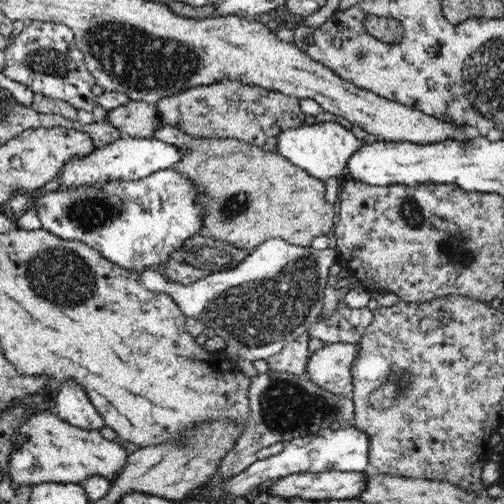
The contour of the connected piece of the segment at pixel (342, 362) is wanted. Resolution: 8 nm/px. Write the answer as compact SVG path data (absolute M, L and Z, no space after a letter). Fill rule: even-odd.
M358 344L324 345L313 352L306 364L306 374L312 383L335 395L352 393L352 362L358 354Z

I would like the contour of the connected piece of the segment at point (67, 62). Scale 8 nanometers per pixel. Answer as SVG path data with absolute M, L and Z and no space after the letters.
M32 20L16 34L5 50L4 74L8 78L28 87L33 93L48 98L62 99L78 110L92 112L97 97L92 93L96 79L87 71L83 52L78 50L73 30L56 22Z

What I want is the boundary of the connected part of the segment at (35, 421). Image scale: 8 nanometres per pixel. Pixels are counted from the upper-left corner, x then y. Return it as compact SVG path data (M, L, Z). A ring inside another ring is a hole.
M50 413L32 416L17 434L15 451L9 460L11 480L17 485L36 486L44 482L81 484L94 475L114 480L124 470L129 455L120 442L102 437L99 430L72 426Z

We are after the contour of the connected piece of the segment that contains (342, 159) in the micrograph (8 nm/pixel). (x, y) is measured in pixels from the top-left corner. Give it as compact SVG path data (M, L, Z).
M323 122L314 125L302 125L292 130L285 130L278 136L278 153L288 159L292 165L302 168L317 180L342 177L352 154L366 141L355 138L351 130L346 130L340 123Z

